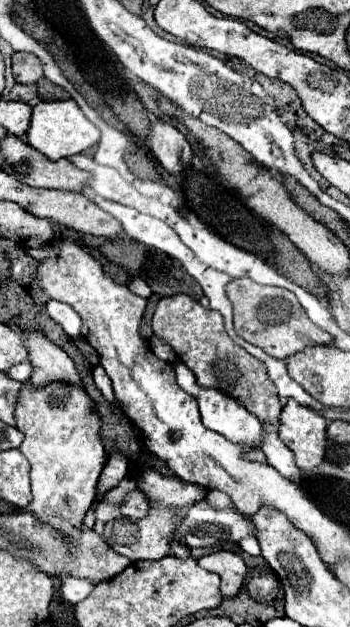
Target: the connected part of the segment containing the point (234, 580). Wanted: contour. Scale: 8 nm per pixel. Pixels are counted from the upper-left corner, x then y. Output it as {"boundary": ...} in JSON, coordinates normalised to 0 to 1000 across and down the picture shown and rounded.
{"boundary":[[[649,877],[603,880],[591,887],[574,887],[563,896],[574,906],[631,919],[631,944],[643,954],[671,951],[706,919],[706,903],[694,890],[671,880],[649,880]]]}

